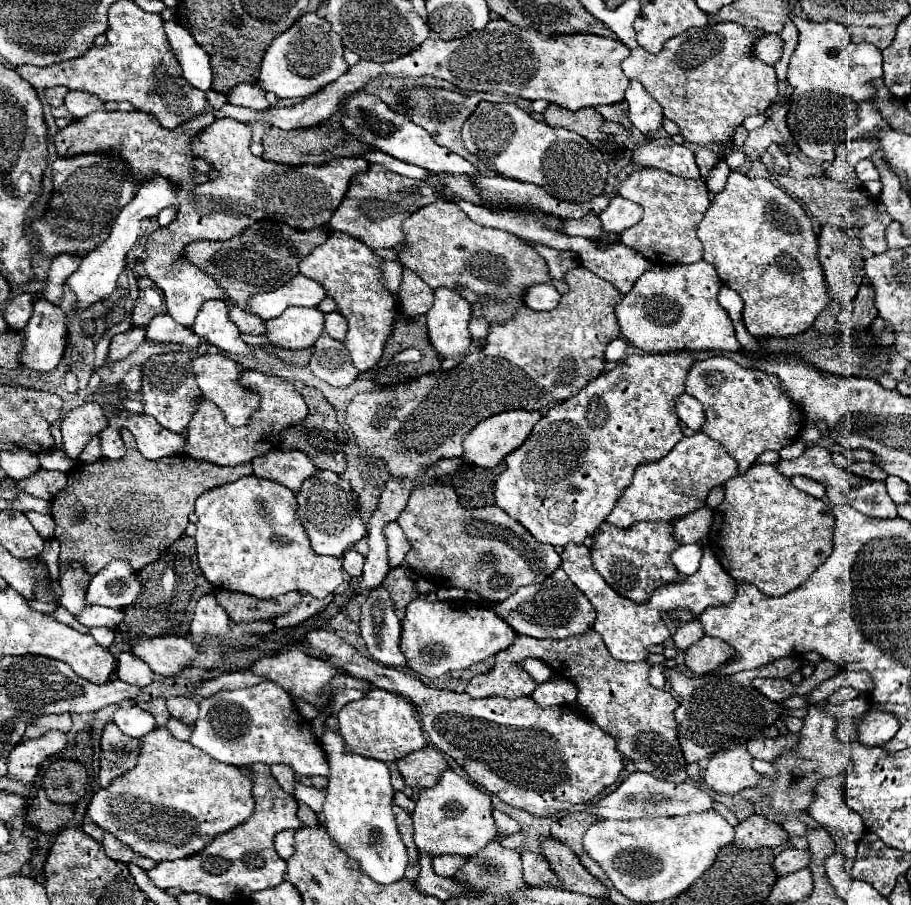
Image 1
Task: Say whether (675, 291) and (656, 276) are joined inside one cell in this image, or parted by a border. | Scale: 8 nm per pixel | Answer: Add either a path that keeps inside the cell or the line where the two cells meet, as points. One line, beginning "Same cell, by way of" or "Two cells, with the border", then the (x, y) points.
Same cell, by way of (671, 280)

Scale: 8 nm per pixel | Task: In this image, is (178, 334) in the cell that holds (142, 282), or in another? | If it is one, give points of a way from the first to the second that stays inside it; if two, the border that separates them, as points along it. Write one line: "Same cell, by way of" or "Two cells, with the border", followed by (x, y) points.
Two cells, with the border (146, 326), (149, 325), (151, 319), (153, 319), (153, 317), (156, 314), (158, 314), (159, 311), (163, 310)

